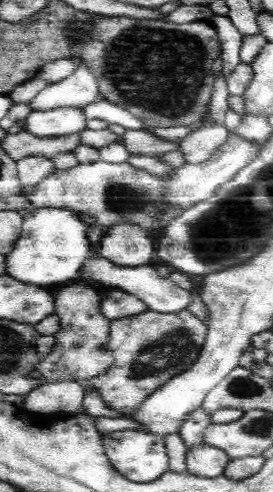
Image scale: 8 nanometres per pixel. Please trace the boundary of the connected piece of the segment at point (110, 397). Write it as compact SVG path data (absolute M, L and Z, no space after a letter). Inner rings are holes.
M146 310L136 317L115 319L110 323L110 341L106 348L114 356L114 365L96 377L88 378L86 389L97 389L107 408L130 417L144 399L168 379L186 371L202 347L208 326L190 310L172 313Z

